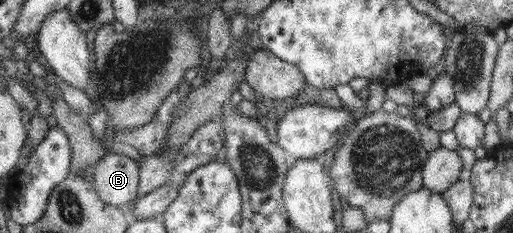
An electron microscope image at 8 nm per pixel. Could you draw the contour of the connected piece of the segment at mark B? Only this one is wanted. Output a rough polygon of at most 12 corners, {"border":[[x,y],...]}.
{"border":[[109,152],[92,180],[104,201],[126,209],[137,197],[138,161]]}

